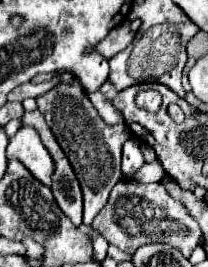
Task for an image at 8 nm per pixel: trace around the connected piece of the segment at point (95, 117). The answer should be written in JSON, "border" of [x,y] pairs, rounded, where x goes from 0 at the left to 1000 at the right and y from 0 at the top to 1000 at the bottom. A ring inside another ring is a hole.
{"border":[[[370,292],[351,315],[284,315],[245,330],[226,352],[188,360],[178,397],[207,419],[245,494],[264,502],[284,547],[322,577],[380,667],[409,742],[399,839],[438,839],[476,787],[514,764],[534,704],[582,674],[582,547],[601,539],[601,524],[620,524],[630,502],[601,464],[524,472],[514,457],[495,457],[457,397],[428,382],[418,352],[380,322]]]}

